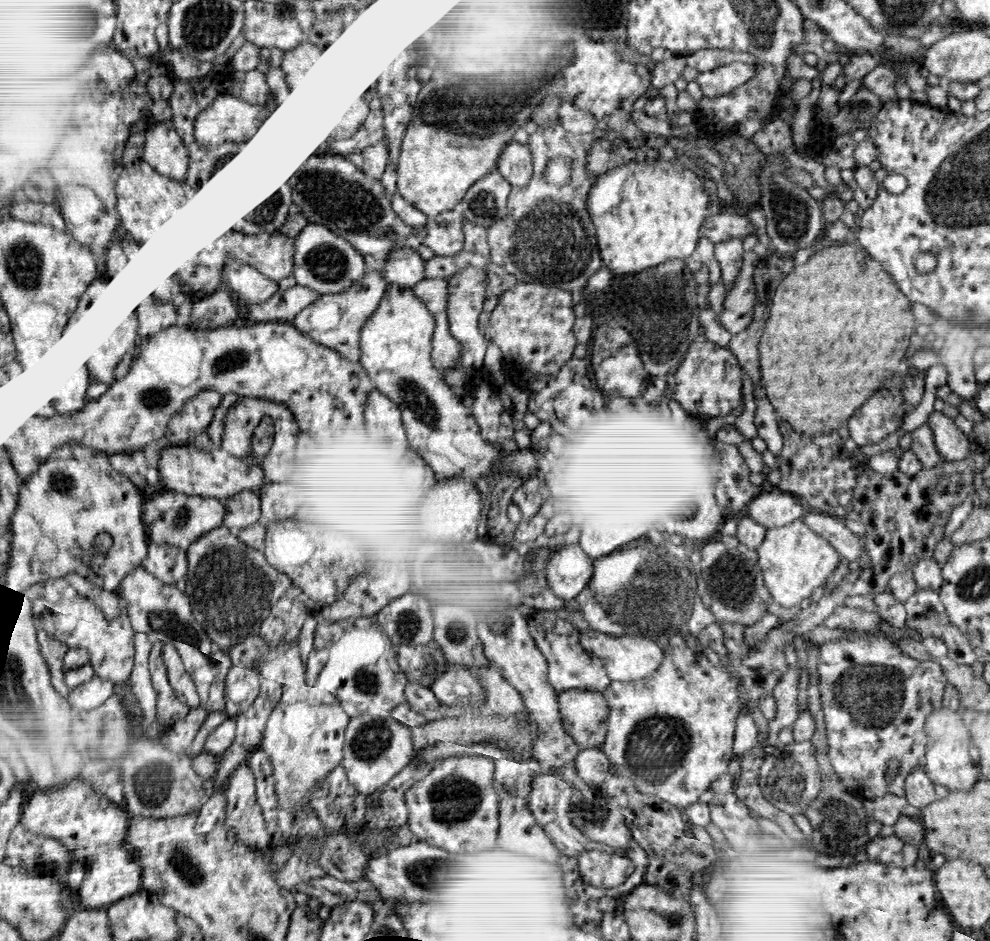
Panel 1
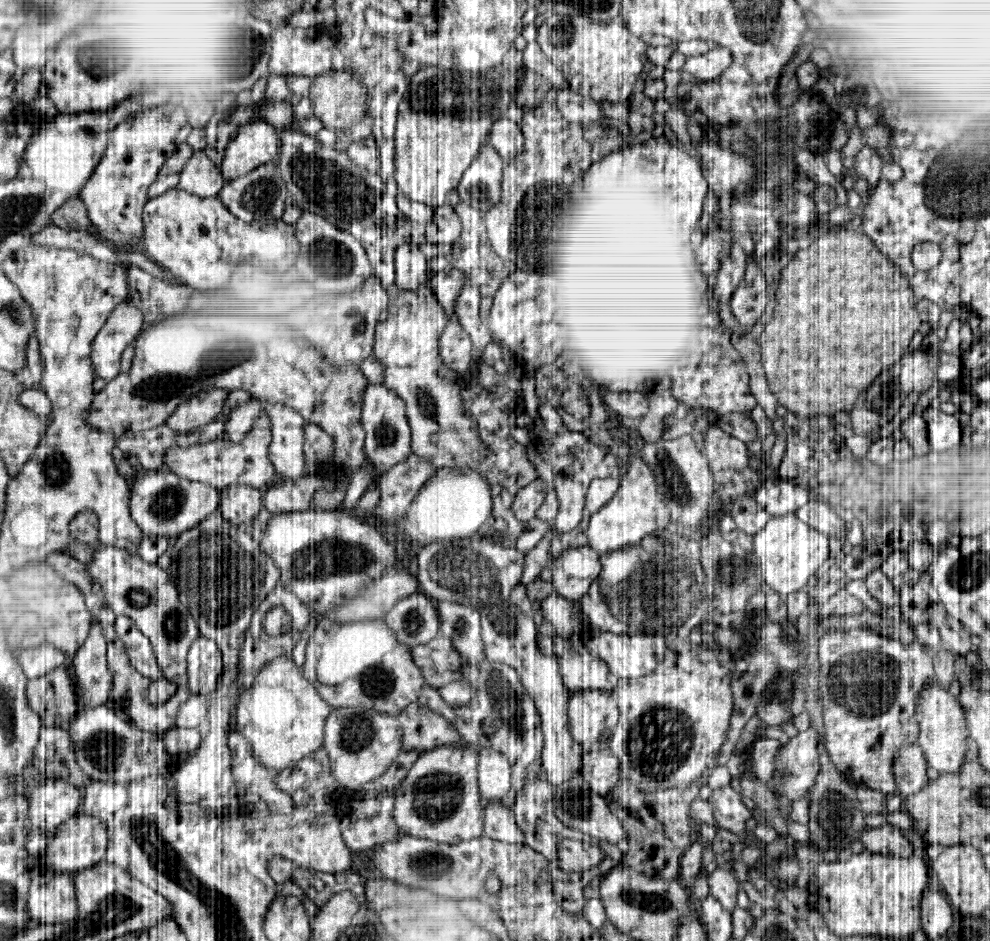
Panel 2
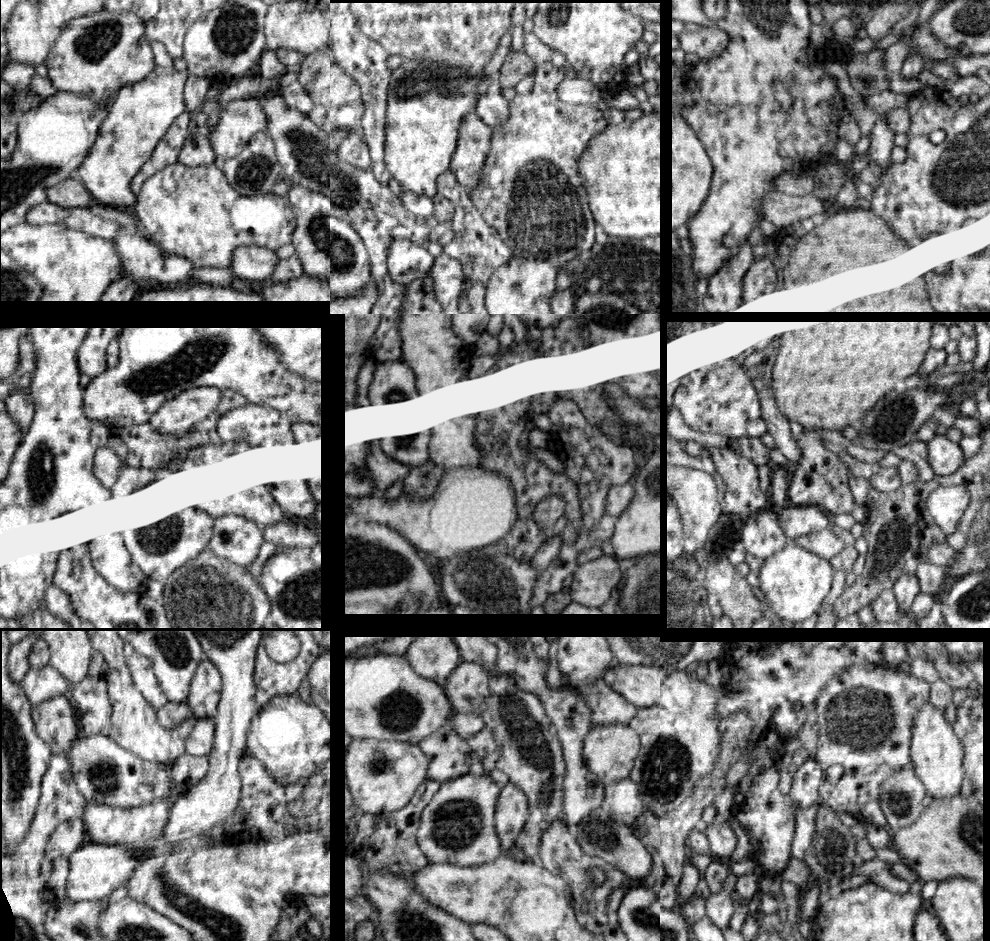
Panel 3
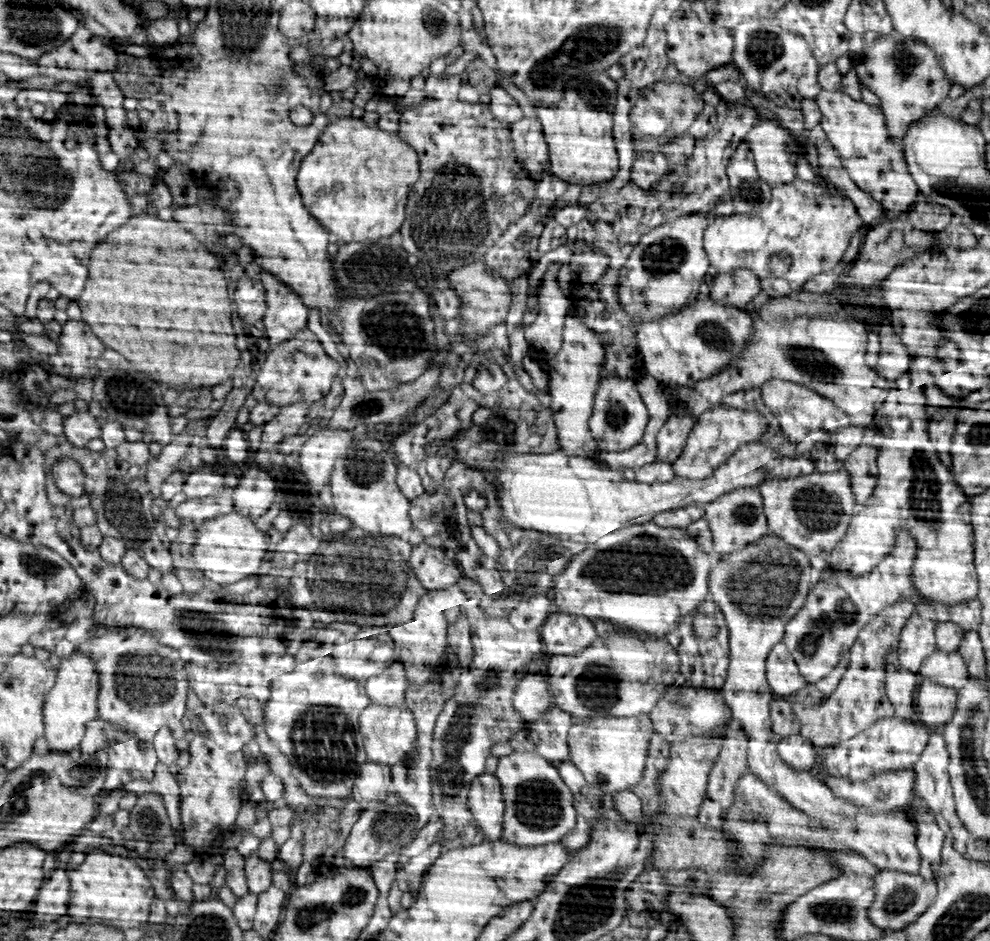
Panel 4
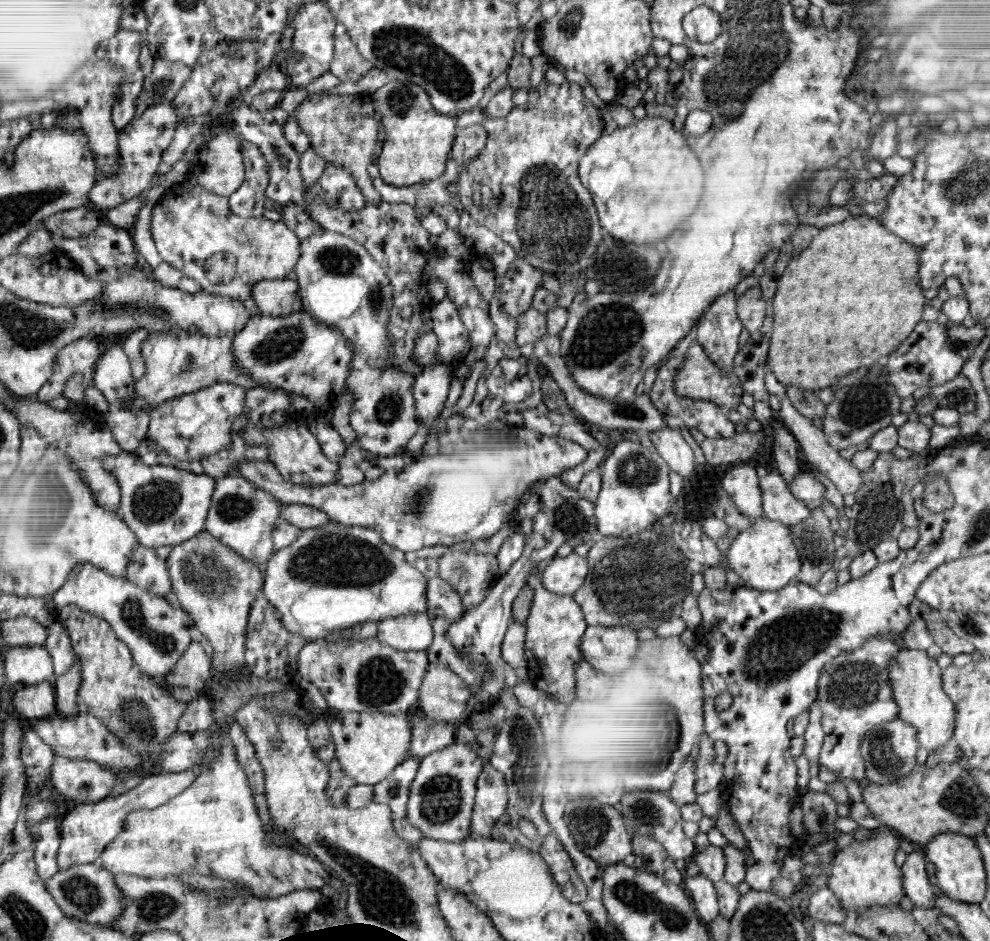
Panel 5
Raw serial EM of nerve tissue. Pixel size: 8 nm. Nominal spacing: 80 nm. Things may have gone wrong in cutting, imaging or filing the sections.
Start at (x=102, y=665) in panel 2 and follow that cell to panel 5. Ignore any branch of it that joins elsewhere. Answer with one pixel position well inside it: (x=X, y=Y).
(x=68, y=685)

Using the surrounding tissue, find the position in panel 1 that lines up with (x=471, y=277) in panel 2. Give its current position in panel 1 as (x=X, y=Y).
(x=470, y=285)

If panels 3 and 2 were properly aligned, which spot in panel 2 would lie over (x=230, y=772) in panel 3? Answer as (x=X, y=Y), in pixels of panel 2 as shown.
(x=221, y=746)

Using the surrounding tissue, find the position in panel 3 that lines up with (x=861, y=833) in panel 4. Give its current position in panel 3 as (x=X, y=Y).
(x=126, y=858)

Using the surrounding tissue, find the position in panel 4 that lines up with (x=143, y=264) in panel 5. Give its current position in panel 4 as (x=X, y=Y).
(x=859, y=258)

